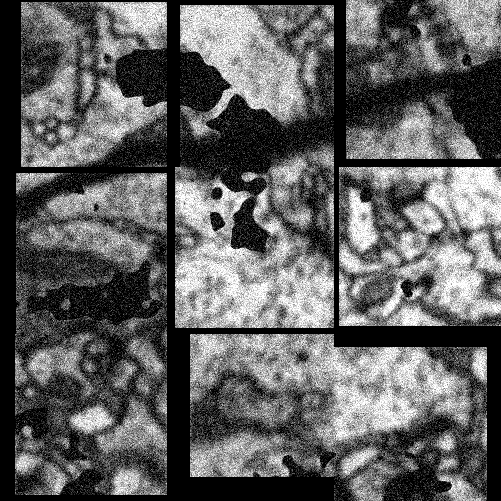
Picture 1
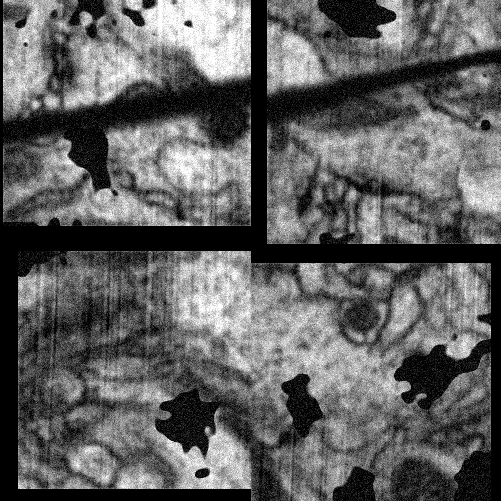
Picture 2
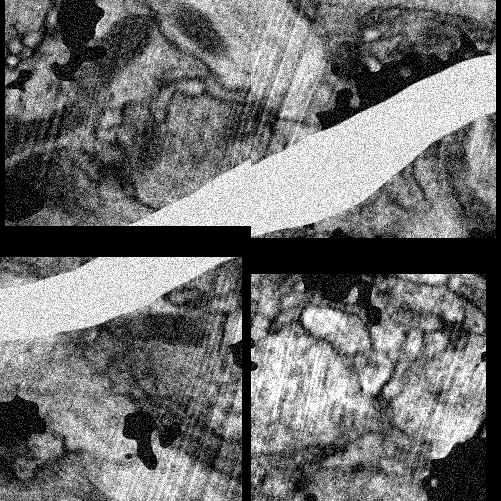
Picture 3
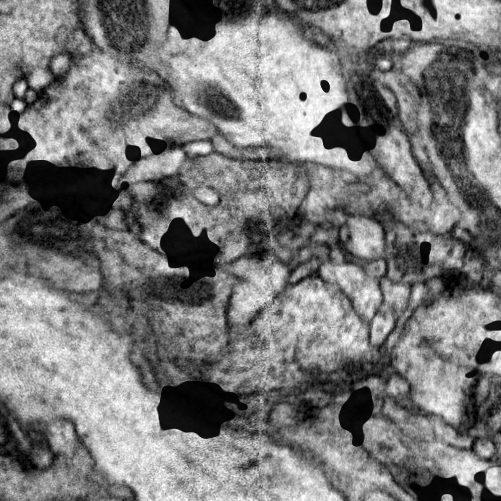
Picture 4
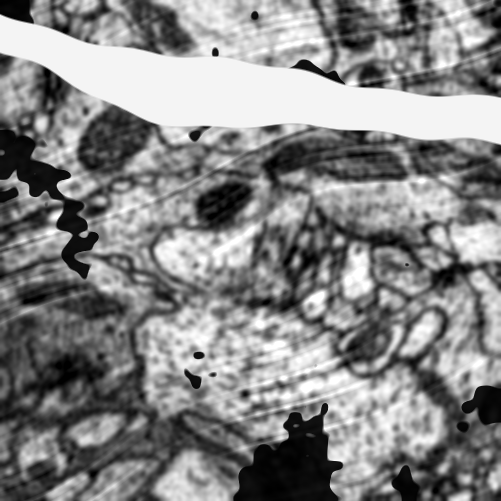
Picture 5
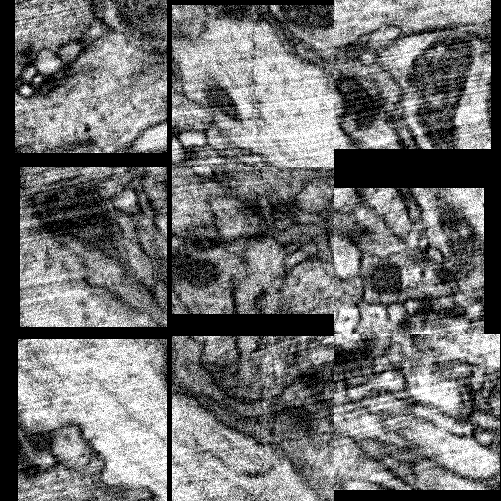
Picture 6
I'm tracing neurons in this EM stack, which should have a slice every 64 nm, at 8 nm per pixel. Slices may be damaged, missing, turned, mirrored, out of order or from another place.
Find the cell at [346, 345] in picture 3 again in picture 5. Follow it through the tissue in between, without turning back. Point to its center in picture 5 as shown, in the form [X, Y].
[315, 304]

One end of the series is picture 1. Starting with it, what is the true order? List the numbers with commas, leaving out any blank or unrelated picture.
1, 5, 2, 3, 4, 6

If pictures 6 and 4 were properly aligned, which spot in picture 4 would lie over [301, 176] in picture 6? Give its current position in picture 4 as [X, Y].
[304, 185]

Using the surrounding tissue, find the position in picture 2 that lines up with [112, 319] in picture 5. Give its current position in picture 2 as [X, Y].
[132, 265]

